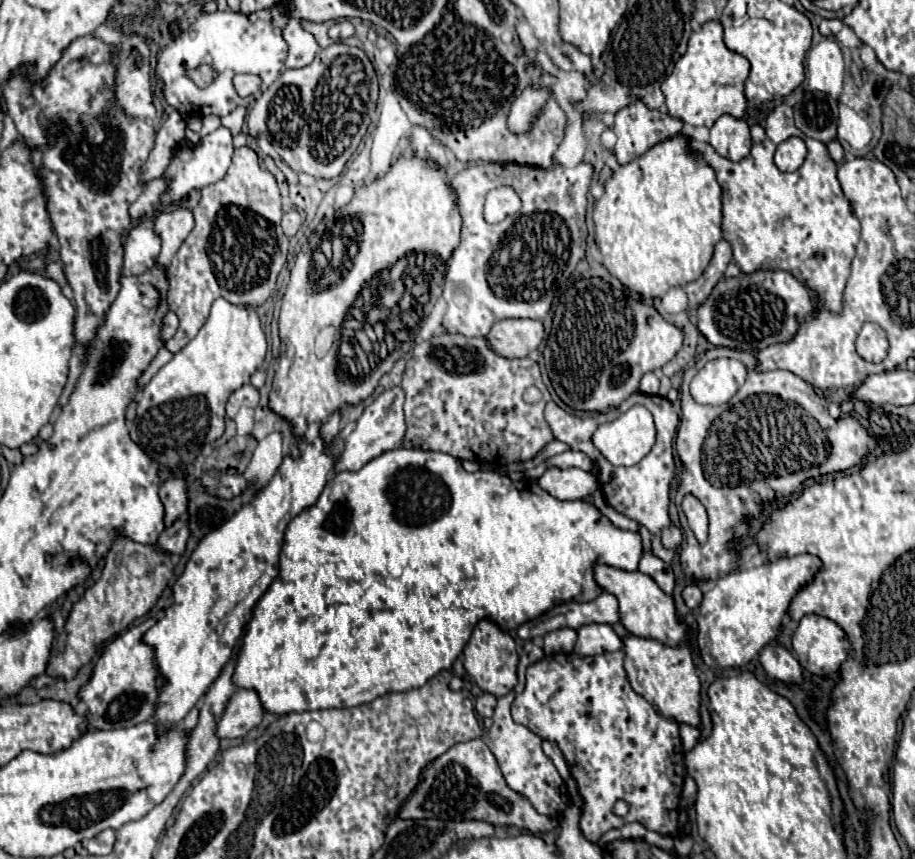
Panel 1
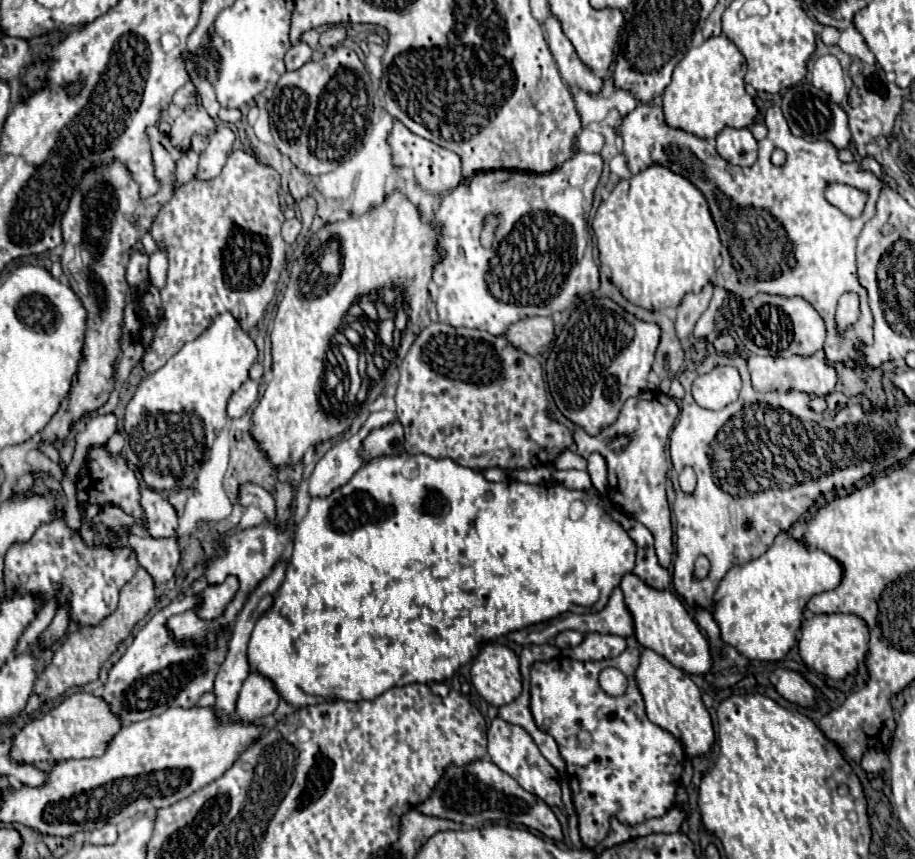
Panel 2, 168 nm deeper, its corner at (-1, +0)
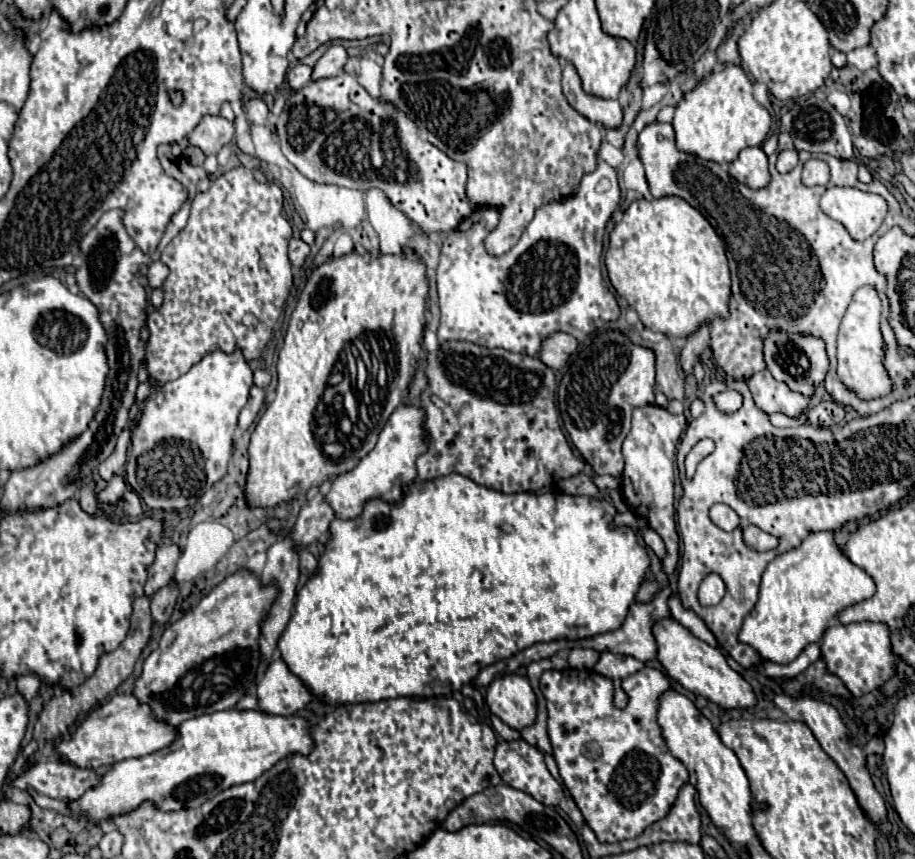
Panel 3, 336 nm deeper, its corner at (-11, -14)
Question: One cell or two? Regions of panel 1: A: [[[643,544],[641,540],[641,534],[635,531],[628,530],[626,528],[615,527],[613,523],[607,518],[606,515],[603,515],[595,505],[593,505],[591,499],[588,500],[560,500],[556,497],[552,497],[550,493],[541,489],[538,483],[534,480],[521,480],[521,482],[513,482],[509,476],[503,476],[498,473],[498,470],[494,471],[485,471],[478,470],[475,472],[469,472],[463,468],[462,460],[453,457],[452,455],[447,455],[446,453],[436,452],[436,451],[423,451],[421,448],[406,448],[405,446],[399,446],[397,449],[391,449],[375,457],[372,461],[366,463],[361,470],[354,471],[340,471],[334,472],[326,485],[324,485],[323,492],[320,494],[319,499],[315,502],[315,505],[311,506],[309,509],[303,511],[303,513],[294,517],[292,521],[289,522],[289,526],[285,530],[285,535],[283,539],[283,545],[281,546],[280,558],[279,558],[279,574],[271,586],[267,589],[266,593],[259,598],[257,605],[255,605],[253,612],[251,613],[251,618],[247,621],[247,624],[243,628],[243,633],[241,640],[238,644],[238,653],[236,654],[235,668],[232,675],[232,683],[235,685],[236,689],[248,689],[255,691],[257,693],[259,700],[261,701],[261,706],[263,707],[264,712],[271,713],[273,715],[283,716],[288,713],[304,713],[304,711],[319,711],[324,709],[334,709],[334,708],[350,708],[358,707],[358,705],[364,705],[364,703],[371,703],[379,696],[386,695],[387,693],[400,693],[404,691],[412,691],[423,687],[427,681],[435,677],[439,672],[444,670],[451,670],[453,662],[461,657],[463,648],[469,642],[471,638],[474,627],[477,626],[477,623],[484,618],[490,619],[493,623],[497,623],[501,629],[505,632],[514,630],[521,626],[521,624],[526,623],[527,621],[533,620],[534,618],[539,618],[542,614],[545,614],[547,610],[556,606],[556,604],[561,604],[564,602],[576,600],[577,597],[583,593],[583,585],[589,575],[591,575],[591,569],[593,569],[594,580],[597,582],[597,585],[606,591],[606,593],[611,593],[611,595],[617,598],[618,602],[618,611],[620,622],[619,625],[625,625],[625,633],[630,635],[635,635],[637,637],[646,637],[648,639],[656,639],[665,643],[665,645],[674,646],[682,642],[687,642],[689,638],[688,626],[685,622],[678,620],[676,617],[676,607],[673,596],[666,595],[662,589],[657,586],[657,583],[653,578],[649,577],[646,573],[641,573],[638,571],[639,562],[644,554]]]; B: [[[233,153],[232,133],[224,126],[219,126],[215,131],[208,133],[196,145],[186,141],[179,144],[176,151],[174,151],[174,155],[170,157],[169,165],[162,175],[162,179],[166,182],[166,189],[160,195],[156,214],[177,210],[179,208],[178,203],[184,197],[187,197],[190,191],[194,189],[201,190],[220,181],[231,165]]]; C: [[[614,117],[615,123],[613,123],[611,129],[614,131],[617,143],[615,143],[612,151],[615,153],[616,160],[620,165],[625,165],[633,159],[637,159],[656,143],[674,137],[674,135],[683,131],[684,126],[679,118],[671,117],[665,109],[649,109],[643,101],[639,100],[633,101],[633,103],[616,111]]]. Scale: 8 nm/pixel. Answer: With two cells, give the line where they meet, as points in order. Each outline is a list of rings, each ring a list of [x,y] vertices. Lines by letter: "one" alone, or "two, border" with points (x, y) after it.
A: two, border (593, 568), (592, 565), (598, 561), (624, 570), (637, 571)
B: one
C: one

